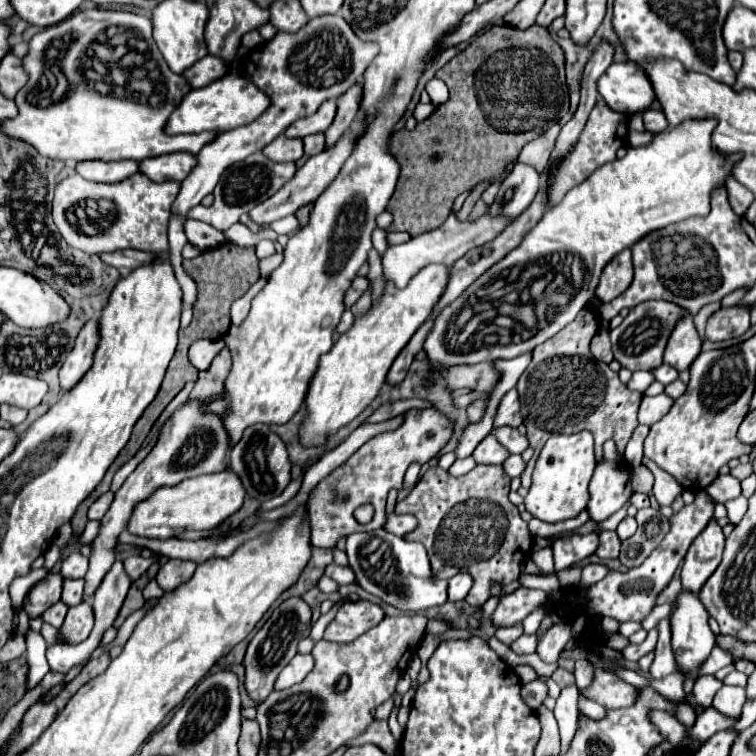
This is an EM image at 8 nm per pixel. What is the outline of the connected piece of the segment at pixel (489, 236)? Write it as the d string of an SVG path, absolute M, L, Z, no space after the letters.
M484 213L482 217L474 219L474 221L458 221L454 214L438 227L432 229L428 233L422 233L418 237L412 237L408 243L390 247L384 257L382 257L382 265L384 265L384 277L392 279L396 283L396 287L406 287L408 281L428 263L442 263L442 265L452 265L454 261L458 261L460 257L464 257L464 253L468 253L474 247L480 247L488 241L492 241L494 237L498 237L500 231L506 229L506 225L512 223L510 217L492 217L490 213Z

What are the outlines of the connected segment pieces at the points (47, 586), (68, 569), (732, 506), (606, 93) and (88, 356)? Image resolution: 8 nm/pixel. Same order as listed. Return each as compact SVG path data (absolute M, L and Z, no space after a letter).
M48 573L40 583L36 583L24 599L24 611L28 617L40 617L50 605L60 601L64 577L60 573Z
M70 553L64 563L62 563L62 575L68 579L78 579L78 577L84 577L88 571L88 557L80 555L80 553Z
M740 495L740 497L736 497L736 499L728 501L728 503L724 503L724 507L726 507L726 511L728 511L730 523L732 523L732 525L738 525L740 519L744 517L746 509L748 509L748 501L746 501L746 497Z
M612 63L608 71L598 79L598 93L612 111L632 115L646 111L656 99L648 77L632 63Z
M88 321L80 331L74 349L70 351L64 365L60 367L60 389L62 391L70 391L84 377L84 373L92 367L92 355L96 351L96 343L98 343L96 321Z

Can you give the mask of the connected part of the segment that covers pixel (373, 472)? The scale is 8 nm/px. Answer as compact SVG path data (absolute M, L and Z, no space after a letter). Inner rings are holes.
M428 407L428 409L412 409L408 413L404 413L406 419L402 423L400 429L392 431L392 433L382 433L374 439L370 439L368 443L364 443L348 461L344 461L338 469L334 469L326 479L322 479L312 495L310 495L310 501L308 501L308 515L312 519L312 545L314 547L320 547L320 549L332 549L336 547L336 543L350 535L350 533L356 533L356 531L366 531L366 533L372 533L380 527L384 527L386 523L386 495L390 489L396 489L400 491L402 489L402 483L404 483L404 473L406 469L412 465L412 463L428 463L432 457L438 457L440 451L448 445L450 437L452 437L452 421L440 413L438 409L434 407ZM360 505L374 505L376 513L374 513L374 519L368 523L368 525L360 525L356 519L354 519L354 509L360 507Z

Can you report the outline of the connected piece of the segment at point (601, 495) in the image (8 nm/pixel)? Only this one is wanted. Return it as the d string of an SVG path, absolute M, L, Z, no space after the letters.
M614 441L604 443L604 463L596 467L594 477L590 481L590 501L588 515L592 521L604 521L612 513L616 513L632 493L632 471L626 463L626 469L620 469L616 461L616 445Z

